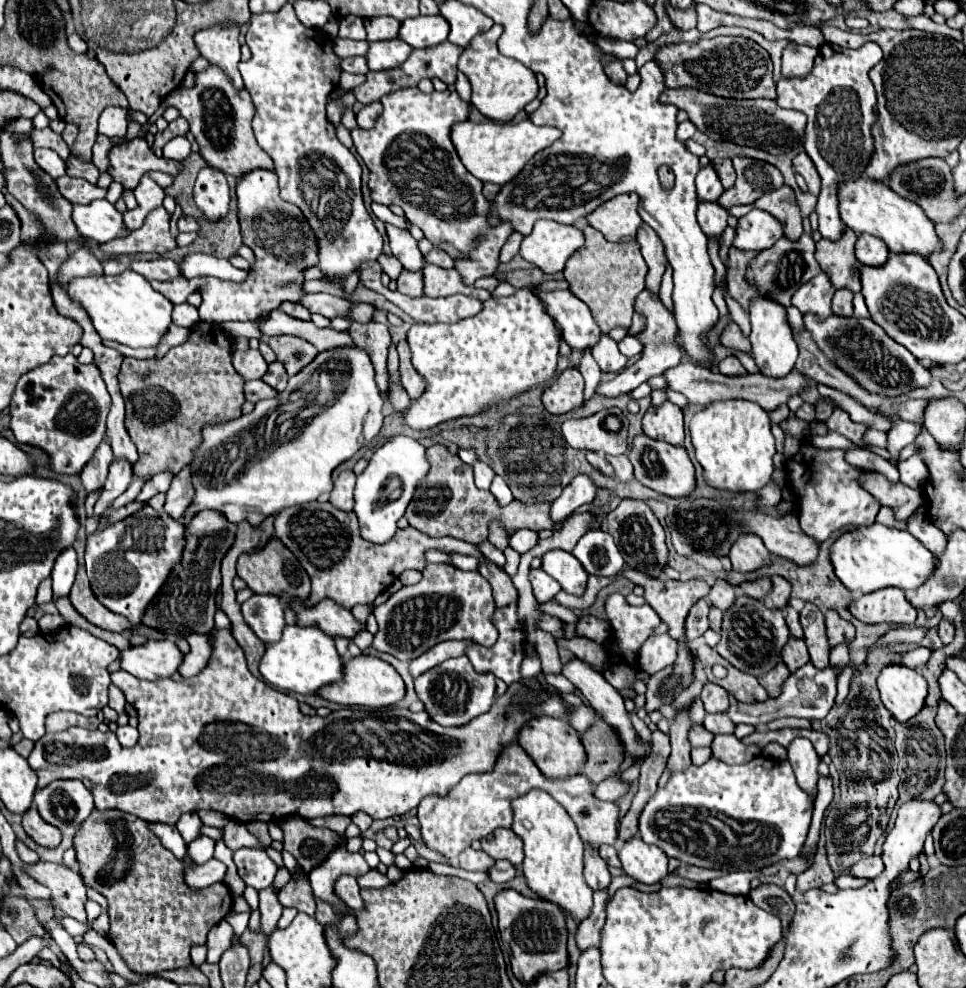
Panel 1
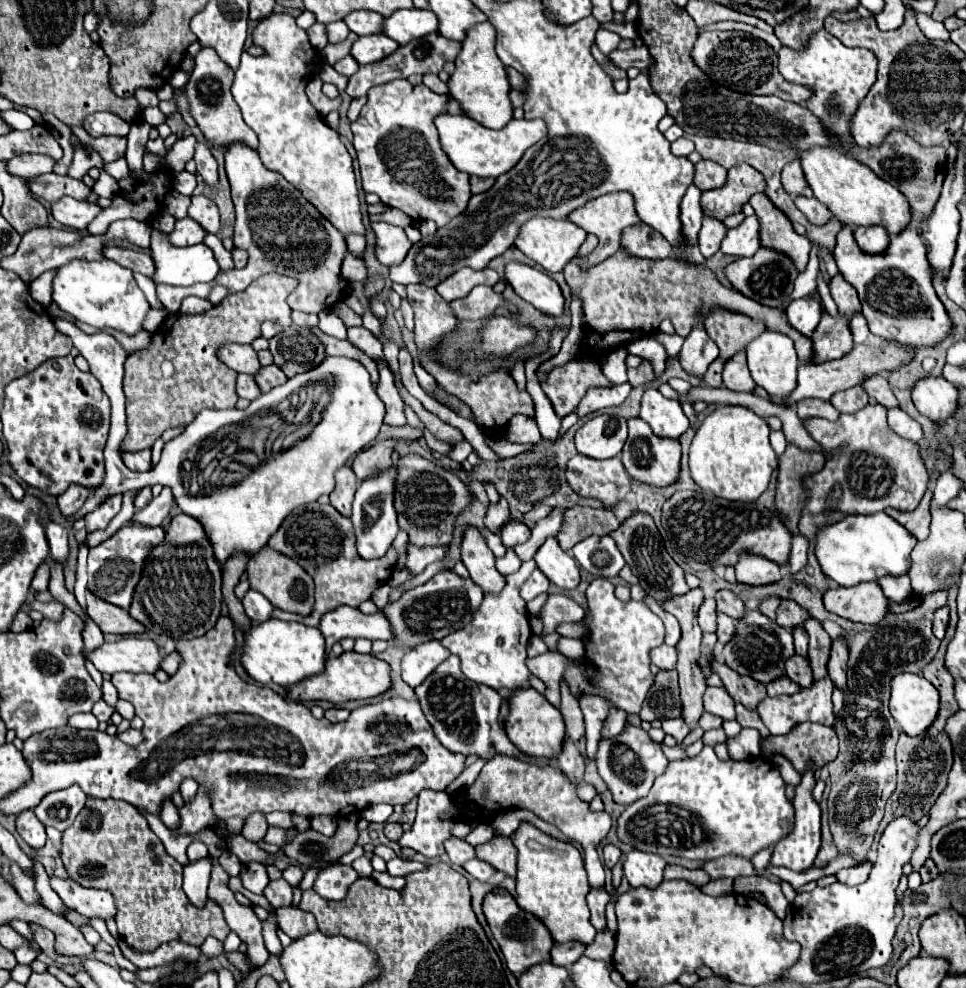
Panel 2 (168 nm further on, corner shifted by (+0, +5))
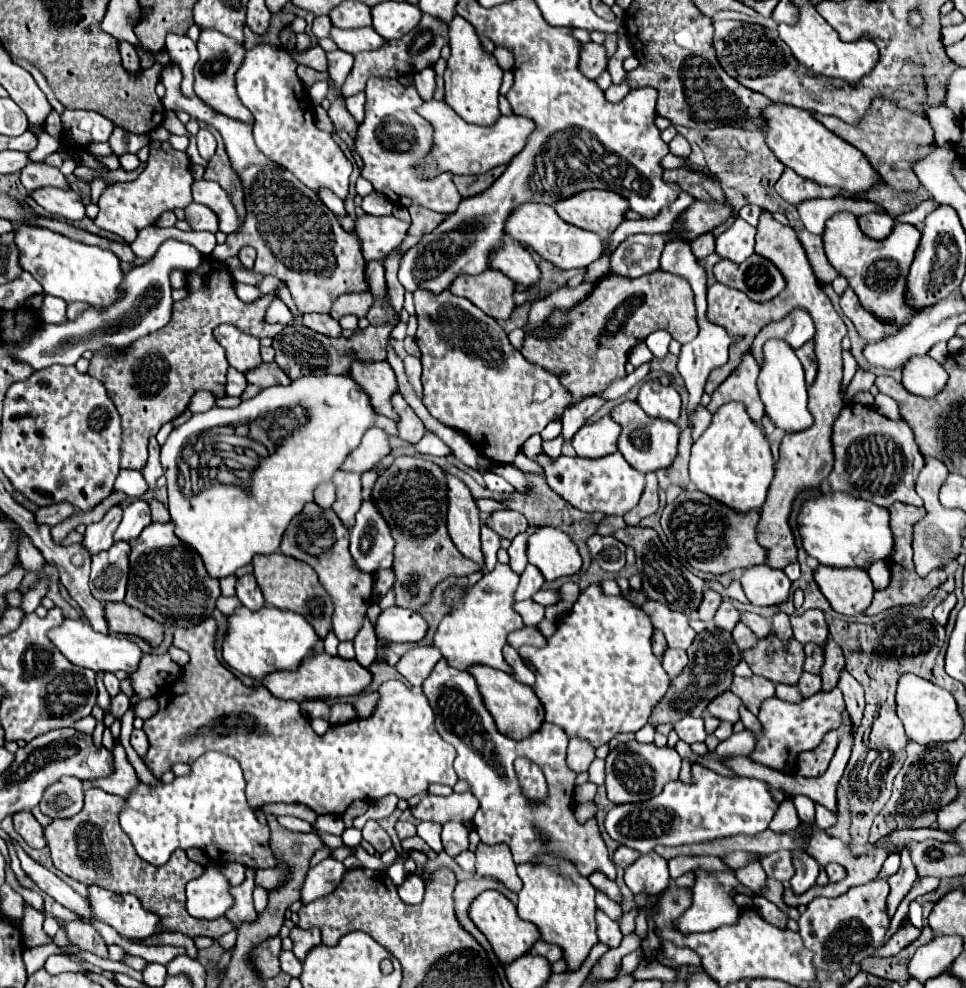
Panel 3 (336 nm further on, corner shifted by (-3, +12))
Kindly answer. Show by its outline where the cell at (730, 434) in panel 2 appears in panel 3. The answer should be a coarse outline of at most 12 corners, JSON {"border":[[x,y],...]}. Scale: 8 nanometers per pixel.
{"border":[[725,403],[693,443],[691,483],[739,511],[773,479],[763,427]]}

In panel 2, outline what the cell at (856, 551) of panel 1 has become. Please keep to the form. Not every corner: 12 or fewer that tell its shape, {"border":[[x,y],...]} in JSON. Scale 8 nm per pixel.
{"border":[[884,512],[816,532],[816,558],[838,586],[910,568],[916,538]]}

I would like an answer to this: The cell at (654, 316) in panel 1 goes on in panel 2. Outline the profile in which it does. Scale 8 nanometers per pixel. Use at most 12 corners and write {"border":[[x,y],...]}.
{"border":[[632,386],[590,388],[574,414],[584,418],[590,412],[618,406]]}

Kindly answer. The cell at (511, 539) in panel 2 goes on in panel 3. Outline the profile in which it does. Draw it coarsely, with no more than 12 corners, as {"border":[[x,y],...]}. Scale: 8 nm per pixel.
{"border":[[497,511],[485,521],[509,541],[527,529],[525,515]]}

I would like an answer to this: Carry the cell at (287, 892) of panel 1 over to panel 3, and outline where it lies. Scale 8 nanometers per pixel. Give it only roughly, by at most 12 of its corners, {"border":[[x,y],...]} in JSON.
{"border":[[319,927],[301,929],[289,933],[293,953],[303,961],[307,949],[321,943]]}

